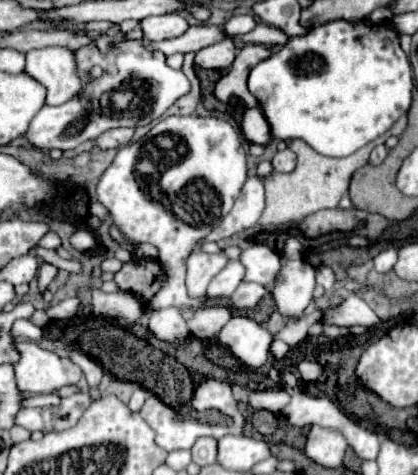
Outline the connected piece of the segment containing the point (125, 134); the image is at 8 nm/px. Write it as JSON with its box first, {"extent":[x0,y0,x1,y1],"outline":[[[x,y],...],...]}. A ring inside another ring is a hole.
{"extent":[97,128,135,148],"outline":[[[115,128],[115,130],[107,130],[103,132],[103,136],[97,138],[97,146],[99,148],[121,148],[125,144],[131,142],[135,134],[135,128]]]}

